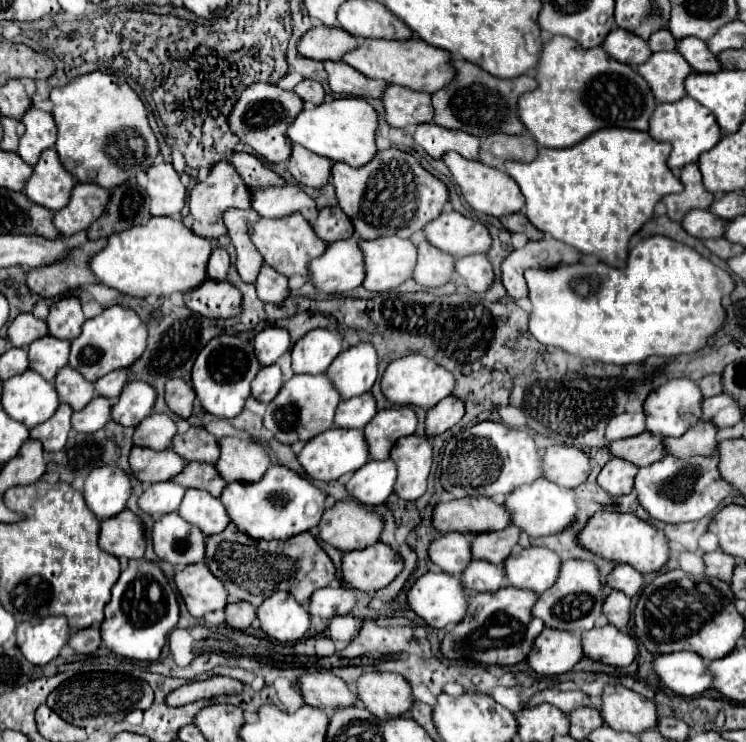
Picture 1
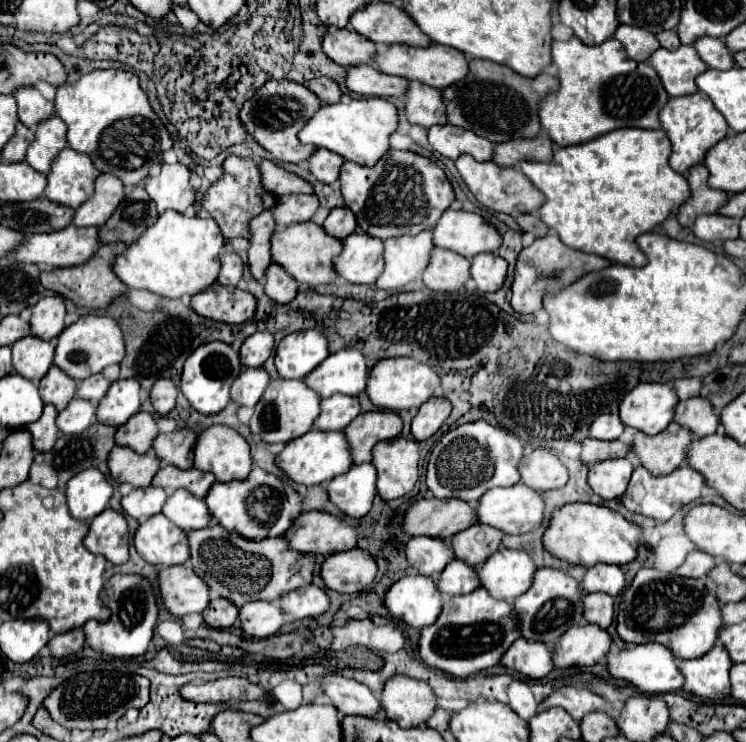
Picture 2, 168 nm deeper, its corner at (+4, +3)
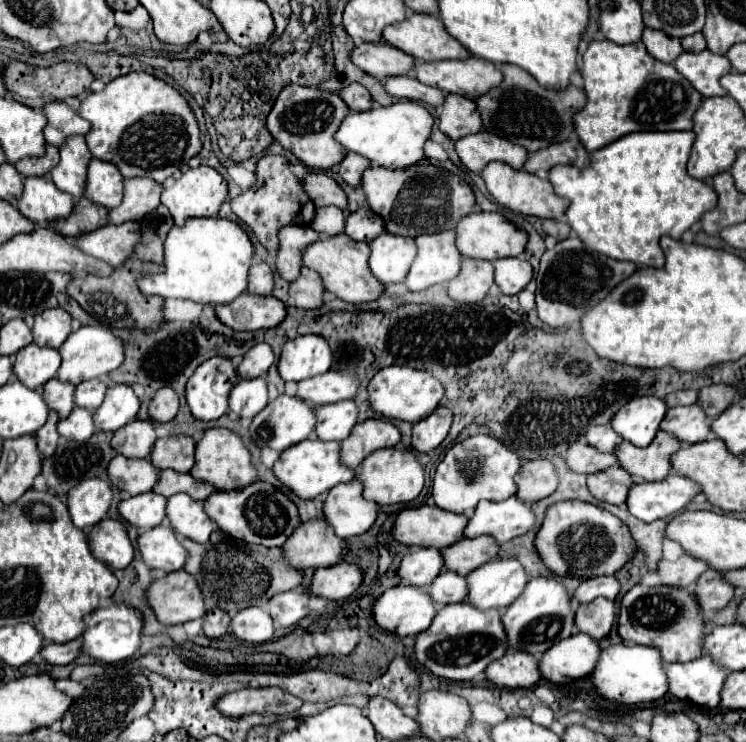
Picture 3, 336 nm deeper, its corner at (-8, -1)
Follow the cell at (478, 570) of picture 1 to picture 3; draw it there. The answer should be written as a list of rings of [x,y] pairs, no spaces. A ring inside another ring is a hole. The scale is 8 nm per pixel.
[[[442,571],[434,583],[430,585],[430,597],[434,599],[436,607],[444,607],[448,603],[462,603],[468,597],[468,583],[466,577],[456,575],[456,571]]]

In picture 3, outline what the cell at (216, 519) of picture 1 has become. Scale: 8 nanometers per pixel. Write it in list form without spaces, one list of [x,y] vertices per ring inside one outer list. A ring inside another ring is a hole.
[[[172,495],[168,499],[168,509],[166,517],[172,525],[172,529],[192,541],[204,543],[208,541],[210,533],[216,529],[212,519],[208,519],[204,511],[204,503],[194,501],[190,495]]]

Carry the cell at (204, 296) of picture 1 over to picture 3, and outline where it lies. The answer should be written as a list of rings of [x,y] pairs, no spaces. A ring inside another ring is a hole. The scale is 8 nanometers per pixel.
[[[242,293],[234,301],[216,305],[214,309],[216,317],[234,331],[258,331],[276,327],[286,315],[286,305],[276,297],[256,297],[250,293]]]

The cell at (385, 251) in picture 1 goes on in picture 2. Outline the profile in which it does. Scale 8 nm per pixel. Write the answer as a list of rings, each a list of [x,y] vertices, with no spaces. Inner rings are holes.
[[[420,231],[418,235],[404,235],[404,237],[392,237],[384,241],[386,249],[384,249],[384,273],[380,275],[380,279],[376,281],[376,285],[380,289],[400,289],[410,281],[416,281],[422,277],[422,271],[428,267],[430,261],[430,251],[434,249],[432,243],[432,231]]]

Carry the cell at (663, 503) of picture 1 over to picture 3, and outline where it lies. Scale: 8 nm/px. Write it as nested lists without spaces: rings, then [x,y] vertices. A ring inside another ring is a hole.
[[[670,475],[664,481],[634,483],[628,493],[628,511],[640,521],[656,521],[686,509],[702,493],[700,485],[682,475]]]

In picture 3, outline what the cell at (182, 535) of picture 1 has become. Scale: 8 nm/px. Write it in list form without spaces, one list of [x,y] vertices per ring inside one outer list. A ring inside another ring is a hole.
[[[158,525],[138,537],[138,549],[142,559],[152,569],[178,571],[184,569],[188,551],[178,541],[176,531],[170,525]]]

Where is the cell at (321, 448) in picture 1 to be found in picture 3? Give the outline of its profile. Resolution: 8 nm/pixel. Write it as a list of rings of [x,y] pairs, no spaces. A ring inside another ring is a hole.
[[[306,439],[288,447],[274,465],[274,475],[292,489],[302,499],[314,499],[320,493],[330,491],[340,483],[348,483],[354,477],[354,471],[340,461],[340,443],[336,441],[320,441],[320,439]]]

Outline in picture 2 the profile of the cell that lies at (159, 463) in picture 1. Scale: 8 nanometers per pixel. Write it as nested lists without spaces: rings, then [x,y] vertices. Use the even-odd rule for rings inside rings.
[[[114,447],[108,455],[108,469],[114,481],[130,483],[132,487],[148,487],[160,469],[160,461],[152,451],[138,455],[130,447]]]

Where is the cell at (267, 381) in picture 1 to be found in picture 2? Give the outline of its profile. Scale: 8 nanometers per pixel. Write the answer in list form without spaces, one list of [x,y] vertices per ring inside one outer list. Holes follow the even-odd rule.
[[[262,367],[244,369],[238,375],[238,379],[232,383],[230,399],[234,403],[238,401],[238,405],[242,405],[242,407],[254,407],[260,401],[268,383],[270,383],[270,377]]]

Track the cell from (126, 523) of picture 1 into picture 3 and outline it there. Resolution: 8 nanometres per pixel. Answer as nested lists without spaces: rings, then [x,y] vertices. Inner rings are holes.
[[[104,519],[96,523],[88,535],[88,543],[92,555],[106,561],[112,569],[124,569],[134,559],[134,547],[124,523],[118,519]]]

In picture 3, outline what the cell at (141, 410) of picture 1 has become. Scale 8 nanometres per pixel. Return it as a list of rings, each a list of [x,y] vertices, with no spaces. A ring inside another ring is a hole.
[[[112,385],[106,391],[104,403],[94,413],[94,425],[100,431],[118,431],[134,421],[140,409],[140,399],[130,385]]]

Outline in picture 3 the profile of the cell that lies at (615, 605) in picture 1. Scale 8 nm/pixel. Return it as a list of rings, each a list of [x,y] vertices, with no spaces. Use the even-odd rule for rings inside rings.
[[[594,599],[592,603],[584,603],[576,611],[576,627],[578,631],[594,637],[594,639],[604,639],[614,621],[616,621],[616,603],[610,599]]]

